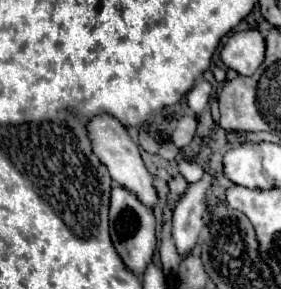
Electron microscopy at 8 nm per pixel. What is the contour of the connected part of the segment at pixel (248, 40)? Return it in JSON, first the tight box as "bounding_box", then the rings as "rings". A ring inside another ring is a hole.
{"bounding_box":[221,28,265,76],"rings":[[[257,28],[245,32],[235,32],[229,36],[227,44],[221,50],[221,60],[227,68],[243,76],[251,76],[265,58],[265,40]]]}

